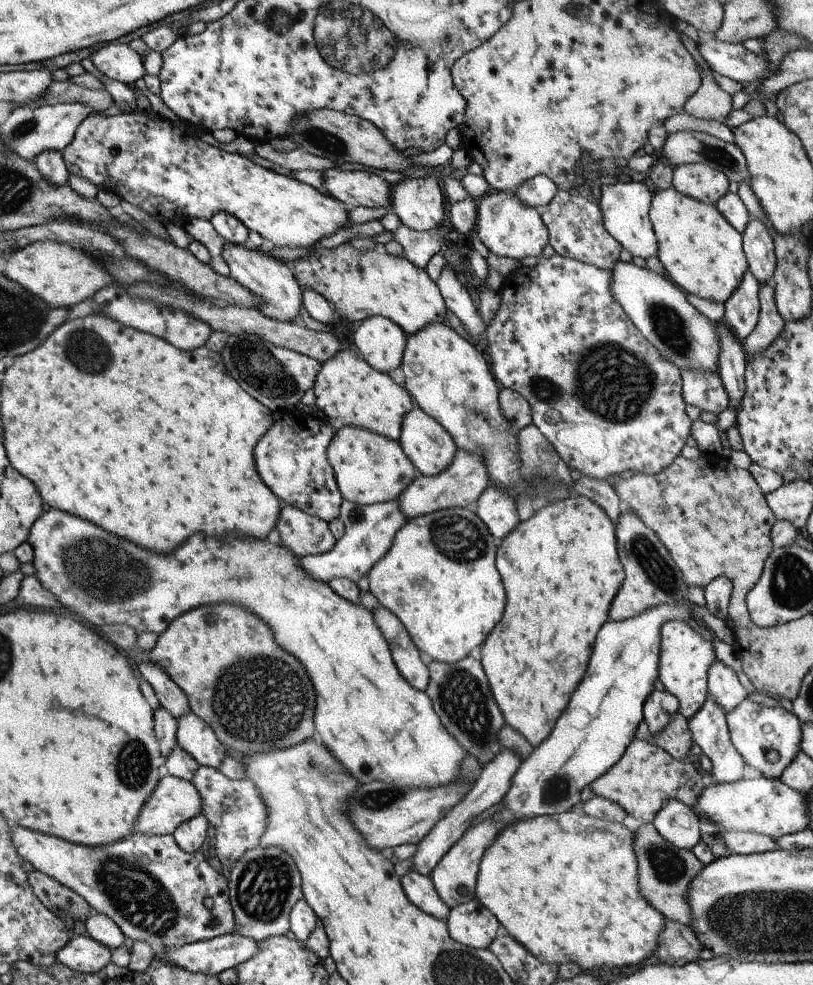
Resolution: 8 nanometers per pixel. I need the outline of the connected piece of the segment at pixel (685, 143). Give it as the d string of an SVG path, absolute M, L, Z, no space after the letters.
M675 131L668 133L662 150L663 157L669 160L669 165L695 163L704 164L709 168L721 171L729 182L750 182L750 172L746 167L746 160L740 148L735 143L728 143L715 138L714 136L698 133L697 131Z

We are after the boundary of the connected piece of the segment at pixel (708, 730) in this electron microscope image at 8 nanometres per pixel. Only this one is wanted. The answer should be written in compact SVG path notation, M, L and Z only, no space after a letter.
M711 697L703 701L699 710L688 719L689 732L692 740L699 746L702 754L711 762L710 776L713 783L729 783L741 779L744 760L739 756L735 747L731 744L724 710Z

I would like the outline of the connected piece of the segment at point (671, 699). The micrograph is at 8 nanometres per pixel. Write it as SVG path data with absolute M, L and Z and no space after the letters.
M653 688L643 701L642 720L651 734L657 734L677 709L678 700L672 694Z

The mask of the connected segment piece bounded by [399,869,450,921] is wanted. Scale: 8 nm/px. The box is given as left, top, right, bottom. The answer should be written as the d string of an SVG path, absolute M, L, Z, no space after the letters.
M410 869L399 880L404 895L413 906L436 919L443 921L446 918L450 908L437 896L433 883L427 875Z

